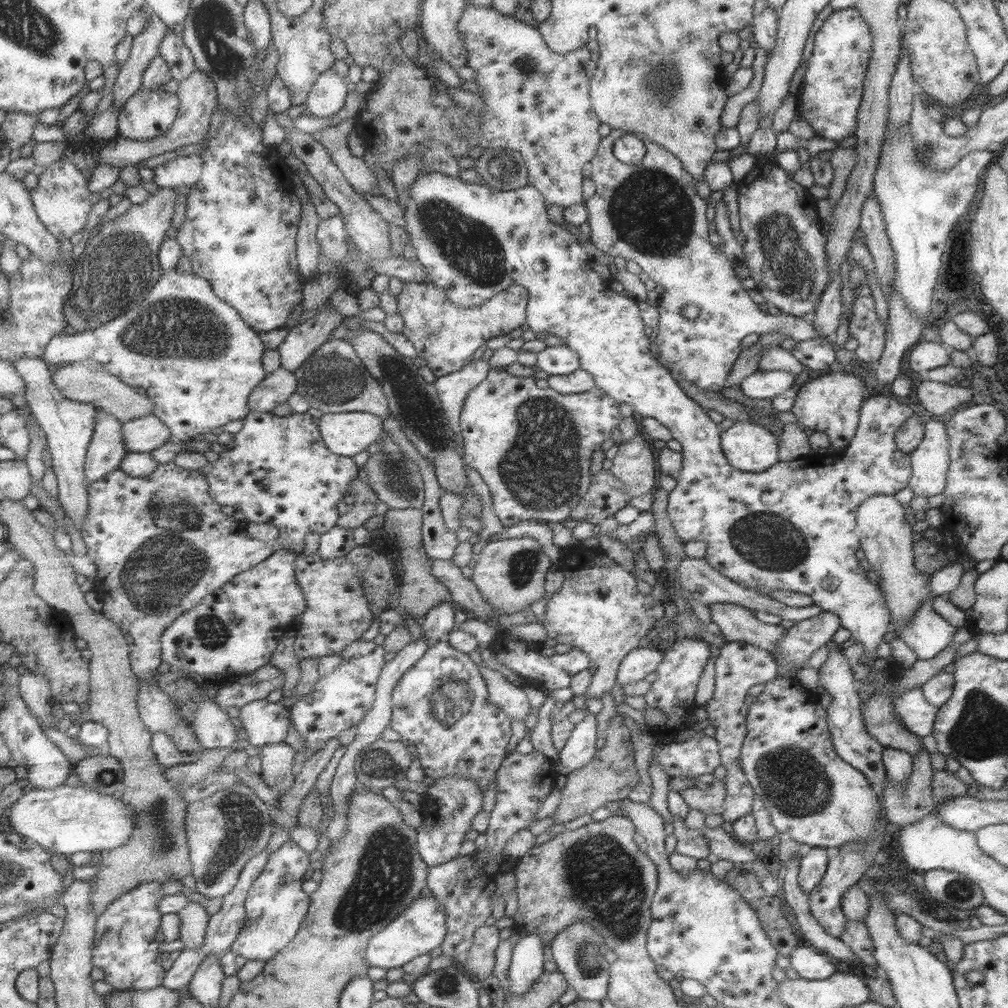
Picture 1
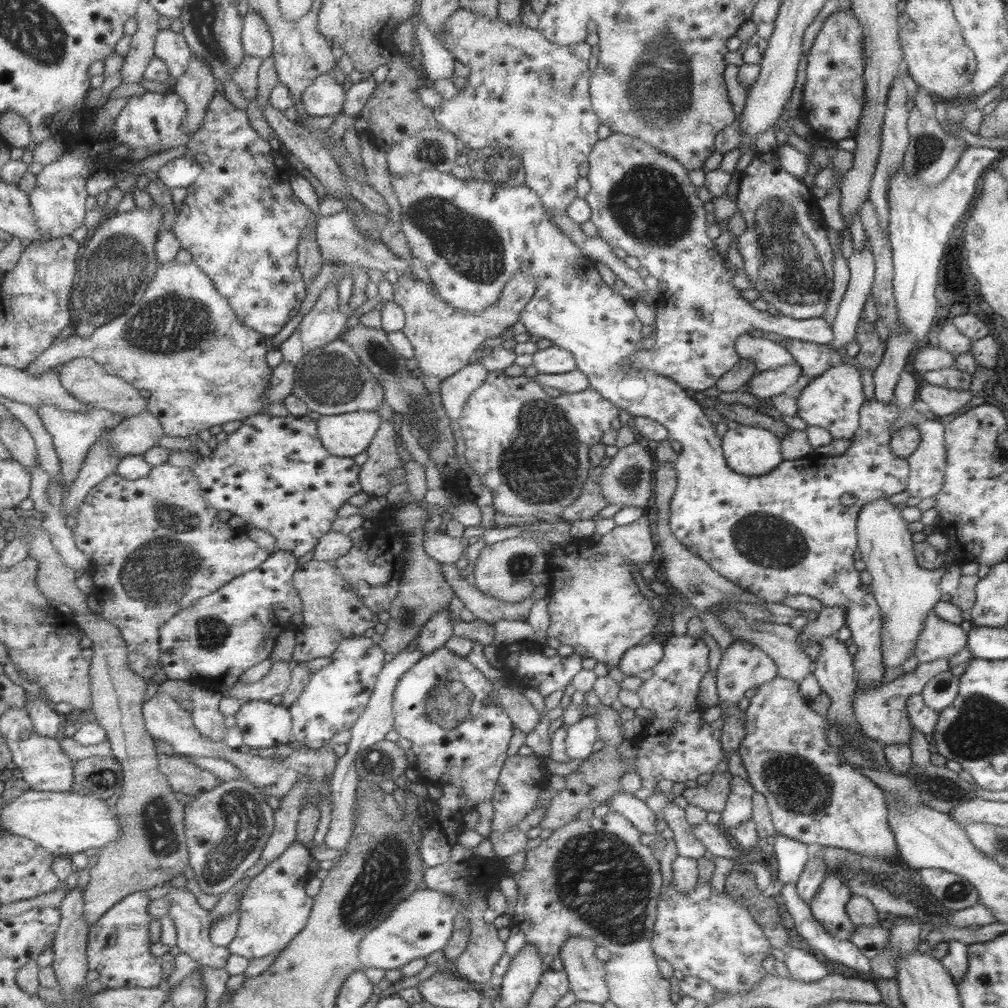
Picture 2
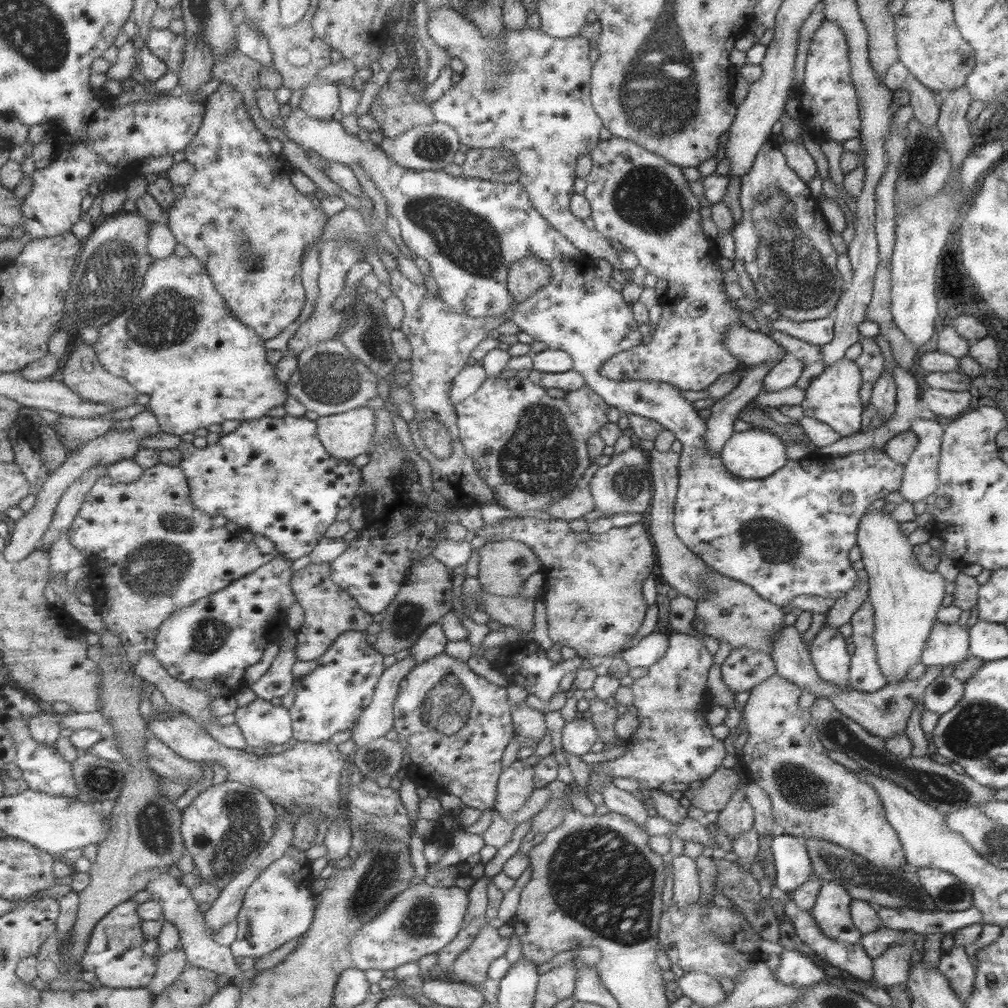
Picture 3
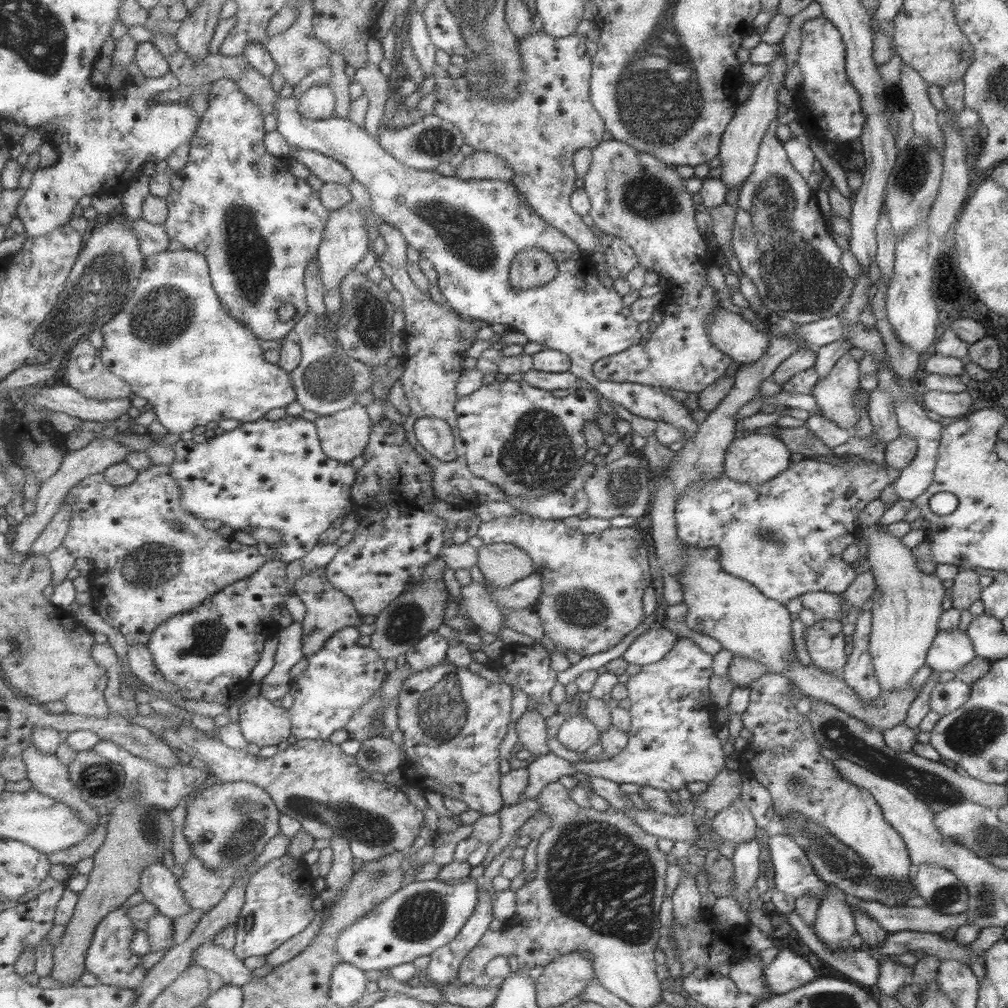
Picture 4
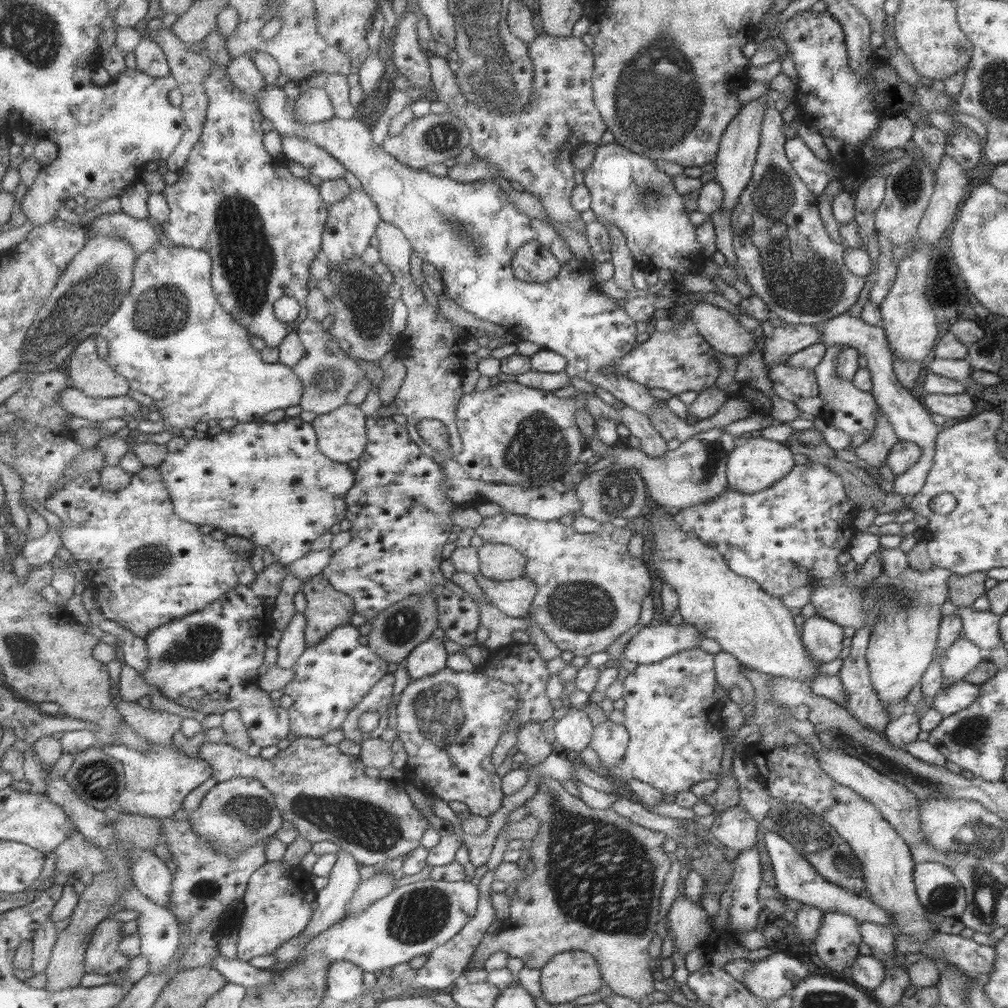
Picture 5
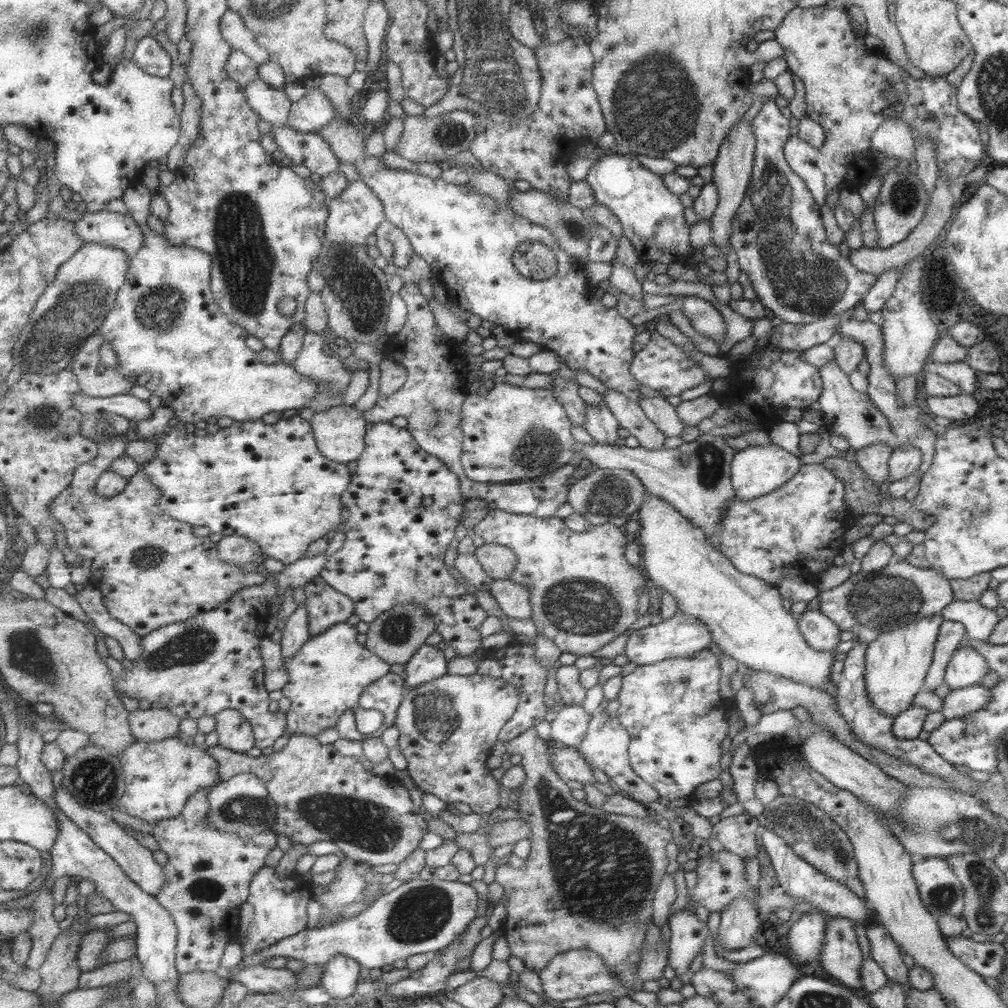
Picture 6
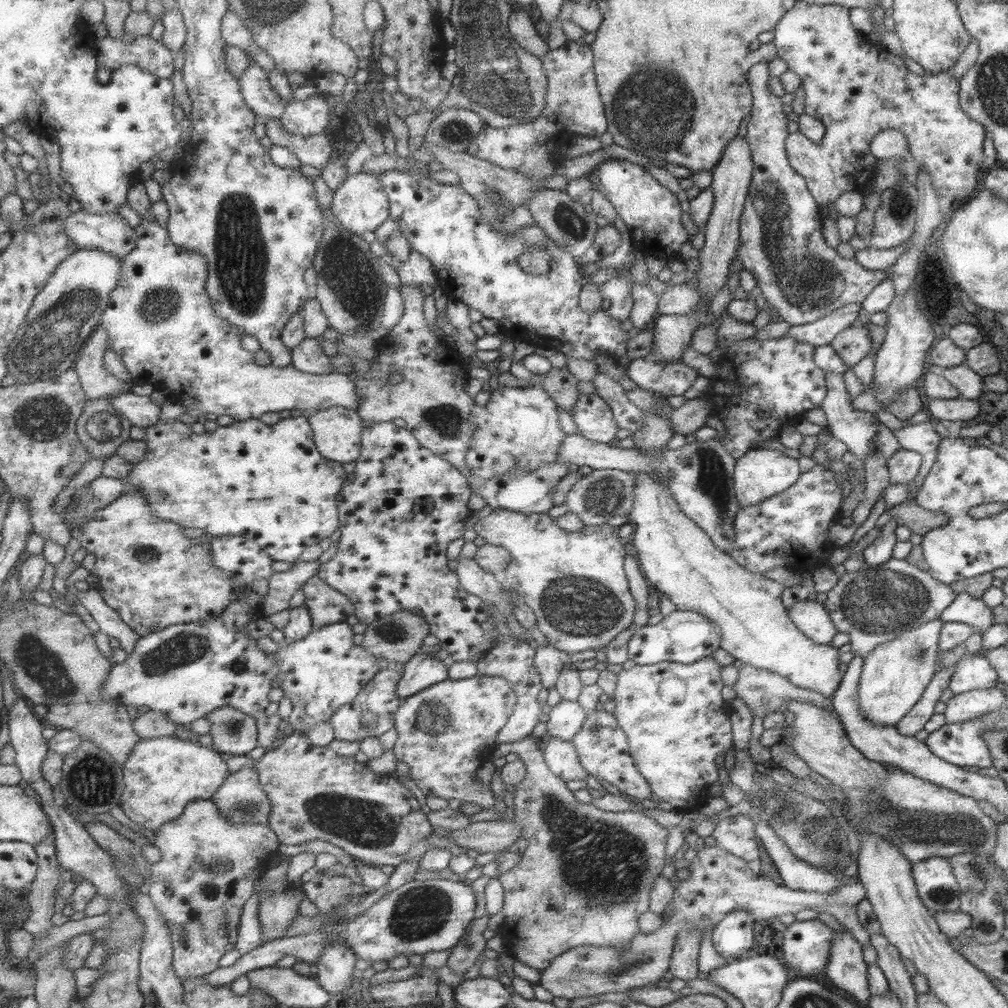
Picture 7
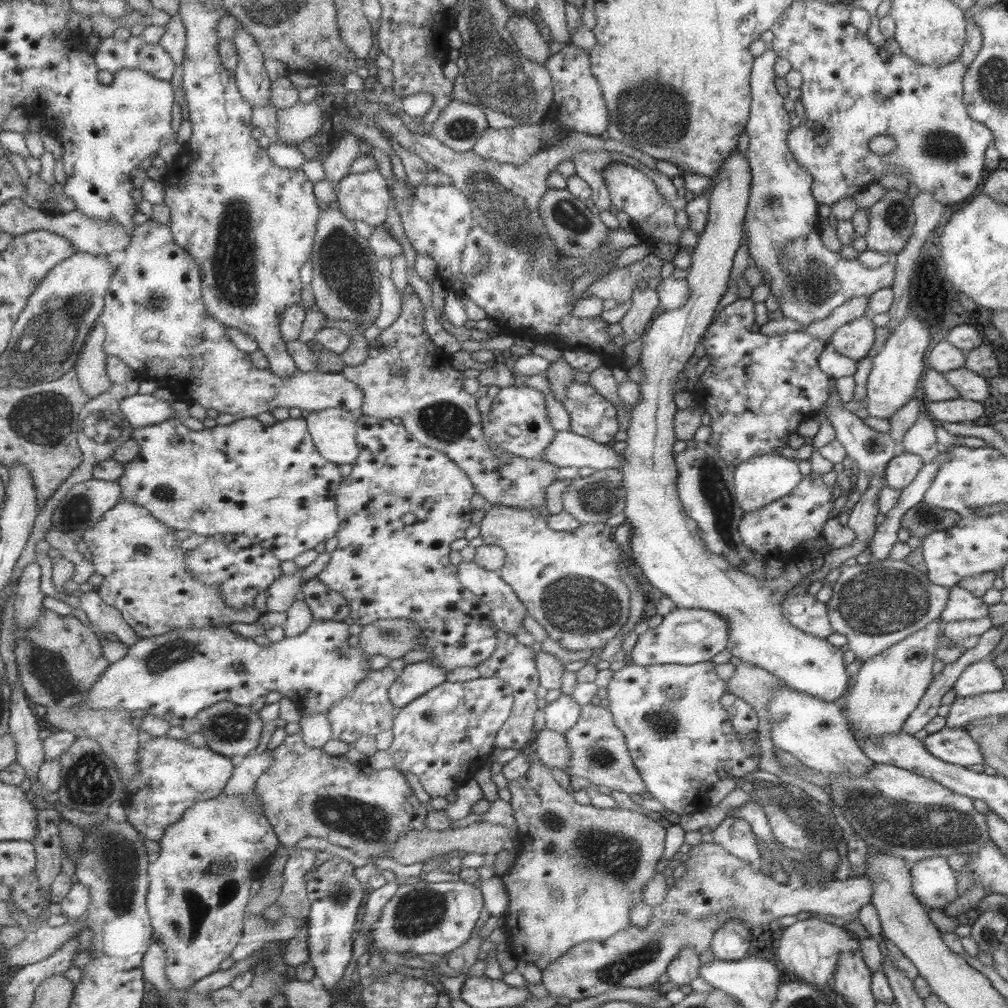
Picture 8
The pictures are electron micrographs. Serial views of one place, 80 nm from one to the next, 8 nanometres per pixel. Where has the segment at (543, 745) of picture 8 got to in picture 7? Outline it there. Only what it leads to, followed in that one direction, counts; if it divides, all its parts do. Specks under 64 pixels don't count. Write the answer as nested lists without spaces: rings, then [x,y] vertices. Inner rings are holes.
[[[546,734],[541,740],[545,760],[553,773],[563,781],[586,781],[587,774],[577,760],[577,754],[571,741]]]

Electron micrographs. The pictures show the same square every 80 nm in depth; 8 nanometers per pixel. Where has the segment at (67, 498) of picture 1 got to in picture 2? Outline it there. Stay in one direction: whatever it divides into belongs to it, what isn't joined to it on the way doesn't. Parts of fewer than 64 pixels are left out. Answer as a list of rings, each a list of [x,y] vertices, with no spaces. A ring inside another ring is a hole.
[[[41,406],[37,409],[43,425],[51,434],[58,460],[60,461],[59,474],[62,477],[63,489],[69,490],[70,486],[77,480],[81,469],[87,460],[91,447],[98,441],[98,438],[105,432],[113,430],[121,424],[125,418],[106,409],[89,408],[87,412],[67,412],[59,406]]]

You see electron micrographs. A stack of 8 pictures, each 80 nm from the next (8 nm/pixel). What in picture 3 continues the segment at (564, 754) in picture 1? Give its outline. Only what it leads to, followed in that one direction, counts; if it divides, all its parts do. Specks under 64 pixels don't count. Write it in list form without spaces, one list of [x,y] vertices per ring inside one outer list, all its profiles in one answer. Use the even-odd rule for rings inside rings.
[[[578,715],[565,724],[562,734],[565,752],[581,757],[590,752],[591,745],[597,740],[598,730],[586,715]]]

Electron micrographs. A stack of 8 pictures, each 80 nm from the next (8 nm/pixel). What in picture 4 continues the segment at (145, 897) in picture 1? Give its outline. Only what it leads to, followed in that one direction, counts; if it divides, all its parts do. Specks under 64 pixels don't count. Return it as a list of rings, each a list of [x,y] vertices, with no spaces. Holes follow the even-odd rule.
[[[119,907],[110,912],[95,931],[95,936],[86,960],[87,971],[97,976],[99,983],[119,988],[136,989],[147,978],[143,956],[132,951],[132,944],[138,933],[135,922],[129,916],[130,907]]]

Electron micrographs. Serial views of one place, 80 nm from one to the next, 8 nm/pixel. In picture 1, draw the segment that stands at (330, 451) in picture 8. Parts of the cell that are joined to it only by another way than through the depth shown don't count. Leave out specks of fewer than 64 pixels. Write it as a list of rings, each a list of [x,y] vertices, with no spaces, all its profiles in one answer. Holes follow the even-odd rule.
[[[371,412],[324,414],[320,429],[328,447],[339,456],[369,451],[384,434],[384,420]]]

